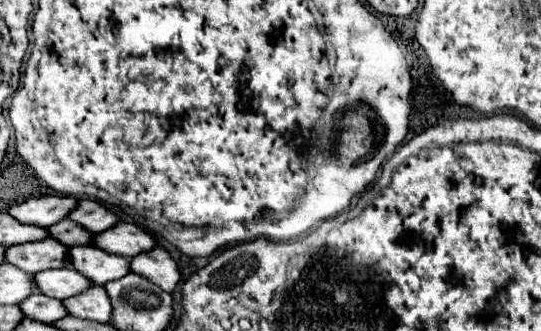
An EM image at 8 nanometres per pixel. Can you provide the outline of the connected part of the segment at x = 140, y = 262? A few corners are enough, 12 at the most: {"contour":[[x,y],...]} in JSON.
{"contour":[[164,248],[138,254],[130,270],[174,292],[180,270]]}

